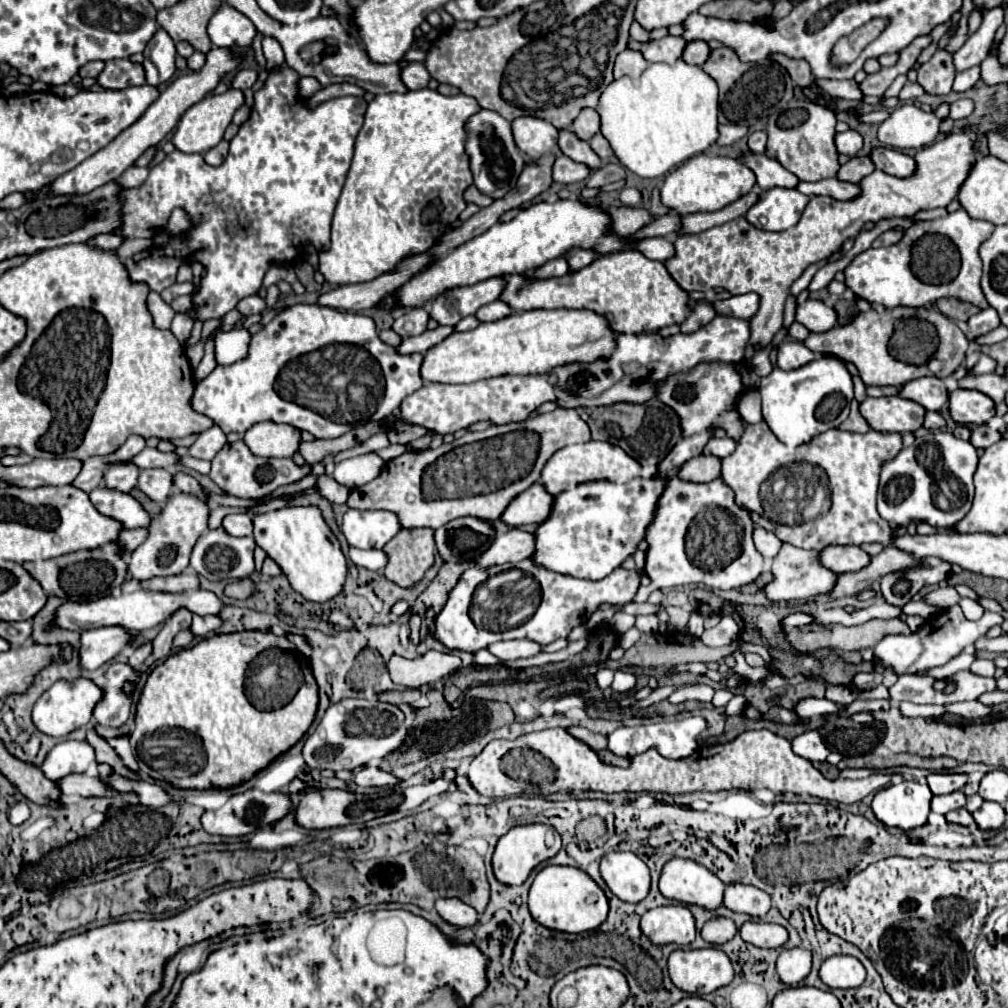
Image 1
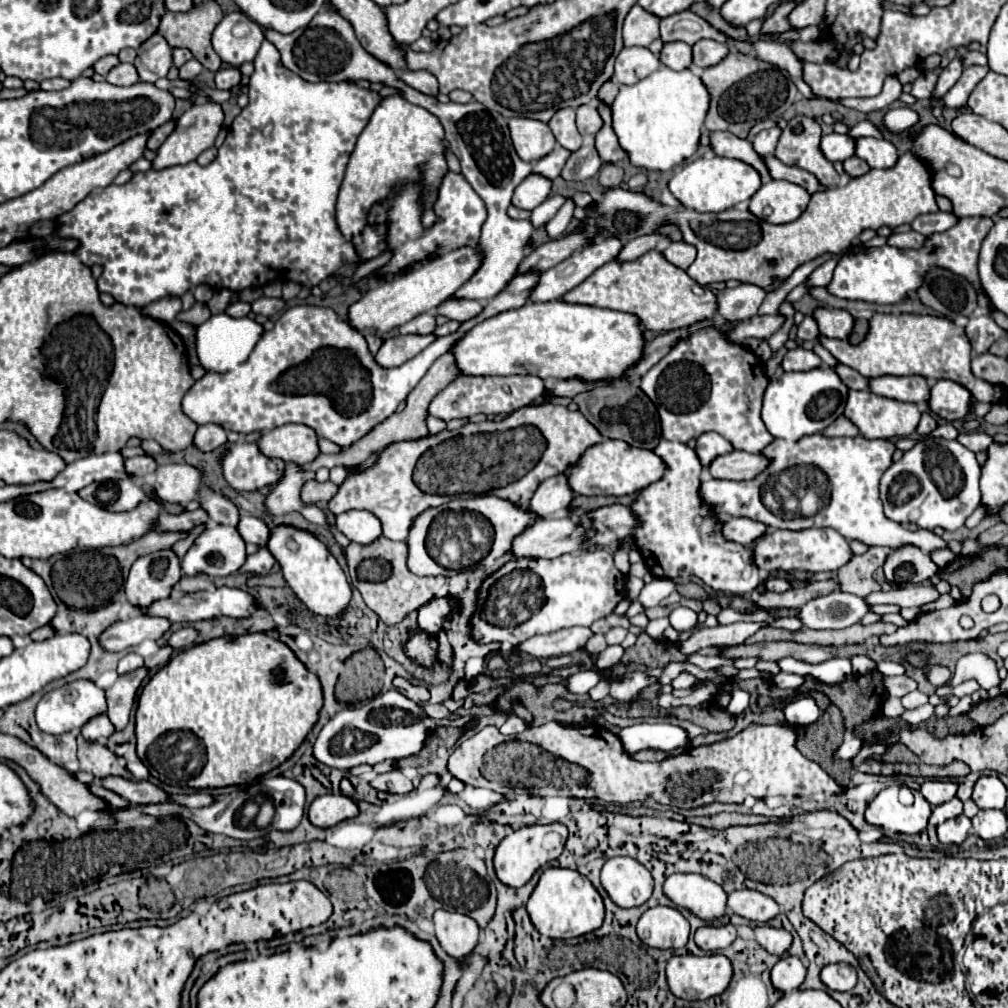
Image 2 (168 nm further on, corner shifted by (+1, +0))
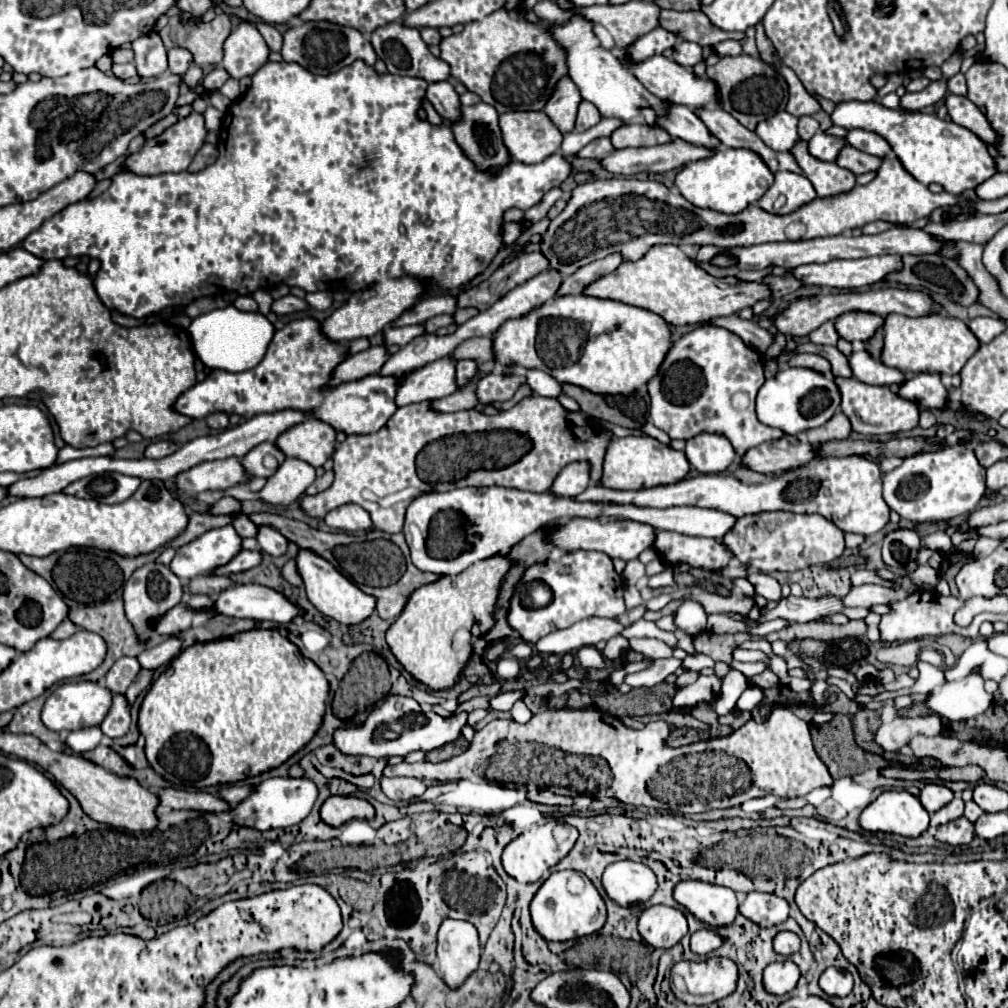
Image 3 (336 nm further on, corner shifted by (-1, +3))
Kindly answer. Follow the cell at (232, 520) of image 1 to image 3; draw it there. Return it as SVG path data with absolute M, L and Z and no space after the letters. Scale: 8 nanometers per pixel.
M258 526L256 540L260 544L260 550L270 556L282 556L288 546L288 540L272 526Z

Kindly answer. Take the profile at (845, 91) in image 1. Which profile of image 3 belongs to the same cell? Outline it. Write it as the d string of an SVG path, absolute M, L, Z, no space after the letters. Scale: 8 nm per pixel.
M662 10L660 26L664 26L666 30L676 30L676 34L680 34L682 40L690 40L700 46L712 46L722 40L742 42L746 38L744 32L724 32L716 28L704 12L684 14L684 12L674 12L674 10Z

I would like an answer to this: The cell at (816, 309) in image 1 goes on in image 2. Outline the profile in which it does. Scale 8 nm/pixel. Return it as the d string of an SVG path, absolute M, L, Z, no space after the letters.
M820 307L814 313L814 319L818 321L820 333L824 337L836 337L836 339L848 339L854 327L854 317L844 309L828 309Z

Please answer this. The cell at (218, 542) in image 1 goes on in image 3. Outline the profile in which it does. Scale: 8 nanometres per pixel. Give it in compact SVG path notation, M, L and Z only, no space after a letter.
M228 524L216 530L208 530L196 540L176 548L176 556L170 570L178 578L194 578L198 574L210 574L212 570L228 564L242 550L242 538Z

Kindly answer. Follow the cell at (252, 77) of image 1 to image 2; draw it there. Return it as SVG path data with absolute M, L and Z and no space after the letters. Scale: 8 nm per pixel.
M228 67L228 69L222 69L216 73L214 85L216 85L216 89L232 89L232 87L238 87L240 77L242 75L236 67Z

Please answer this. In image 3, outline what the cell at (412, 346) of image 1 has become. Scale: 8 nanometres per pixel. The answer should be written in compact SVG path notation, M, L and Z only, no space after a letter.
M386 344L372 346L364 352L352 354L336 368L336 374L332 376L330 384L336 386L346 380L356 380L356 378L362 378L368 374L378 374L388 358L390 358L390 352L386 350Z

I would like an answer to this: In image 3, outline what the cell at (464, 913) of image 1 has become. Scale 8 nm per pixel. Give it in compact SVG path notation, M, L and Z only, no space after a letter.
M446 918L438 930L438 976L458 988L476 968L480 960L478 930L466 920Z

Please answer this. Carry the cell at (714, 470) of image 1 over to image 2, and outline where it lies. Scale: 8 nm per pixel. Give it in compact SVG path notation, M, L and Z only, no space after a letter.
M732 451L728 455L722 455L714 459L714 463L708 467L708 473L716 479L754 479L762 469L766 469L770 461L762 457L762 453L746 453L746 451Z

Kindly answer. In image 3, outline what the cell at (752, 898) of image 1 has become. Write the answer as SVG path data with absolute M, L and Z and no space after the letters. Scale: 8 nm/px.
M750 892L740 904L740 914L760 926L774 926L788 918L788 902L776 894Z

